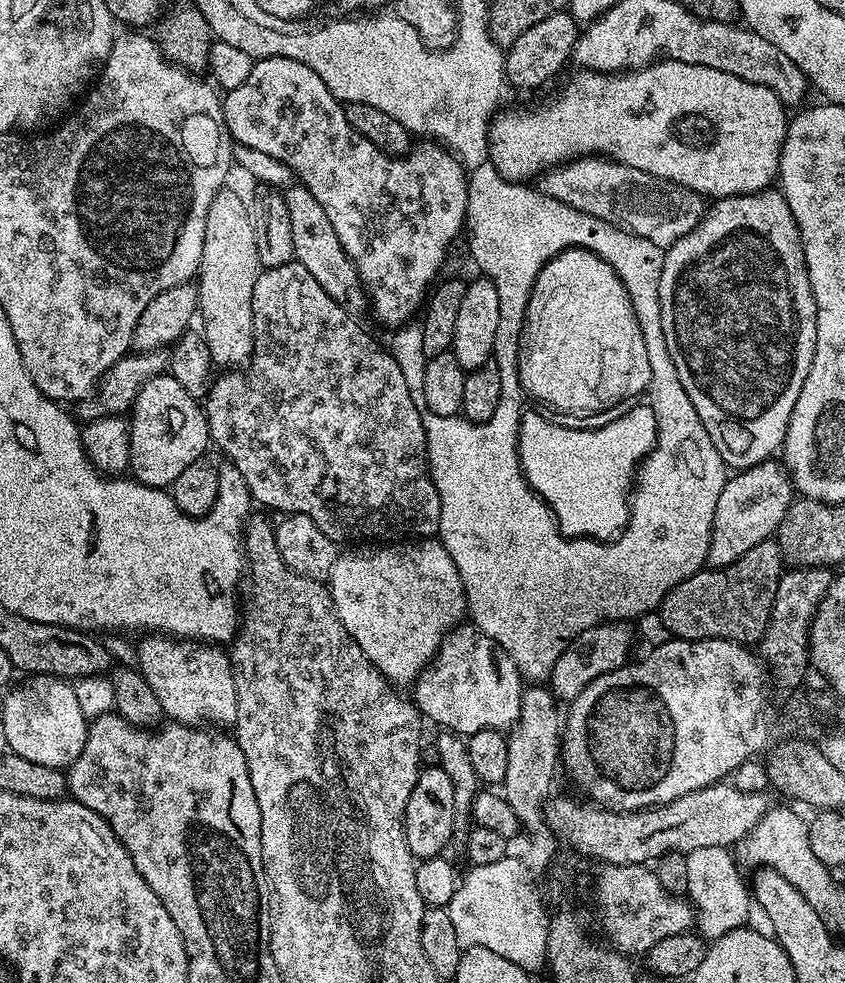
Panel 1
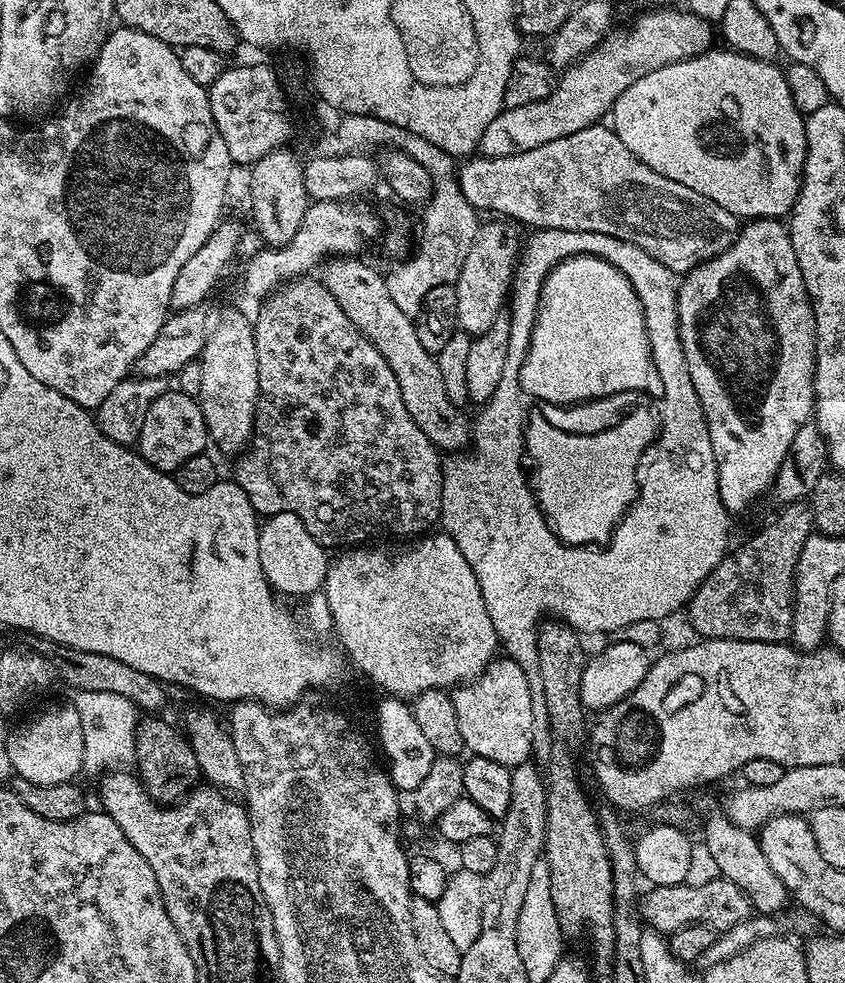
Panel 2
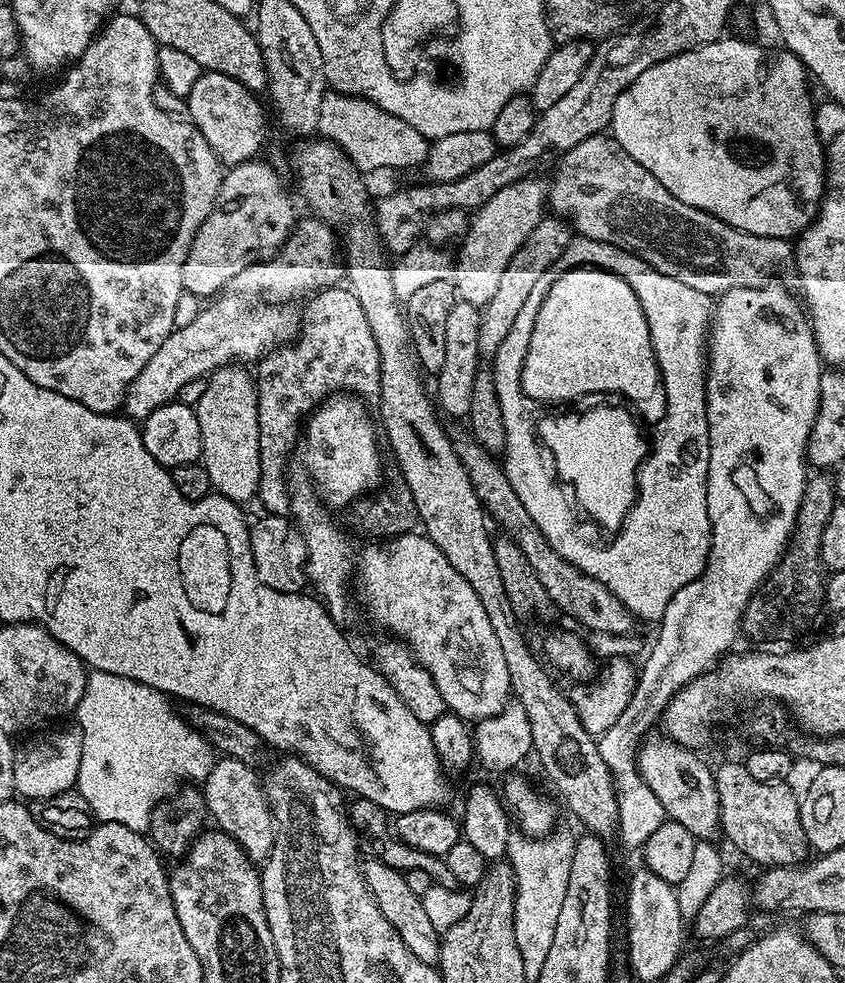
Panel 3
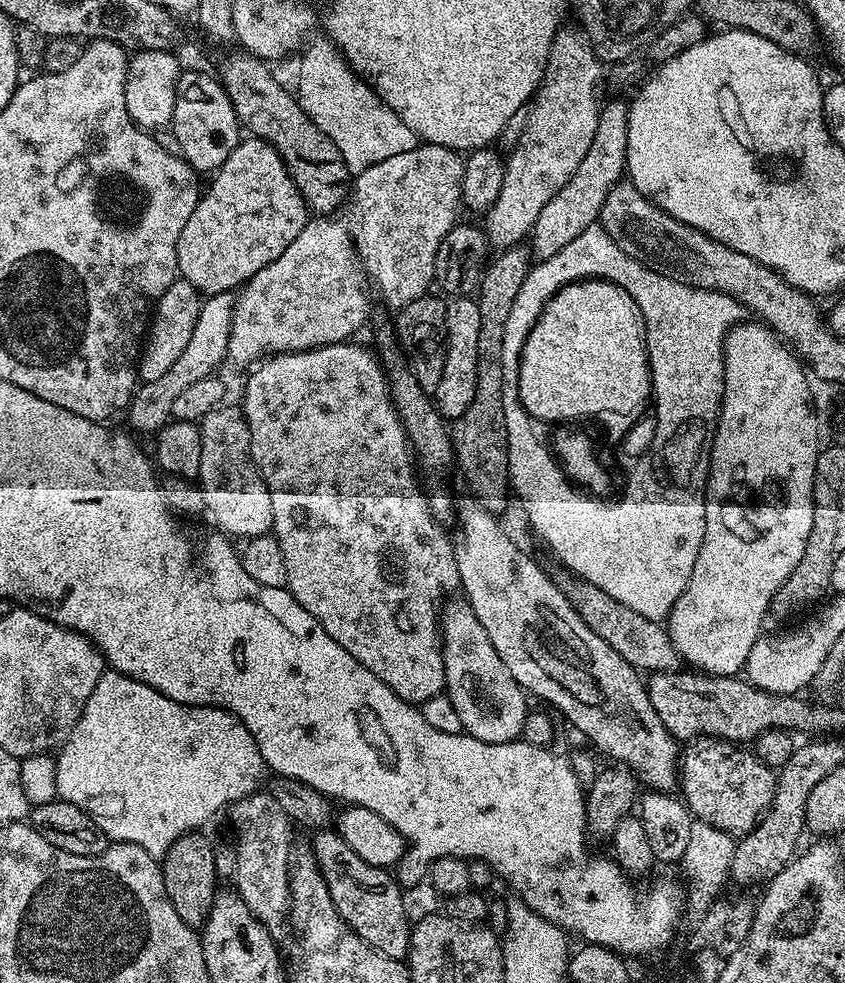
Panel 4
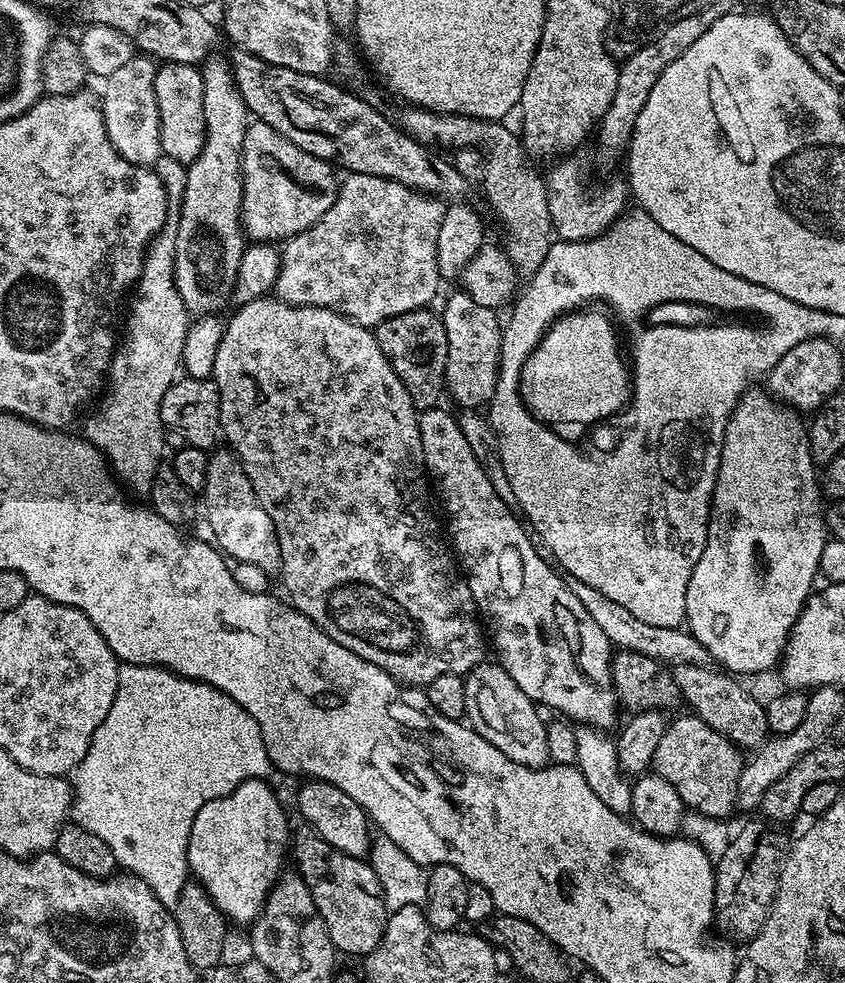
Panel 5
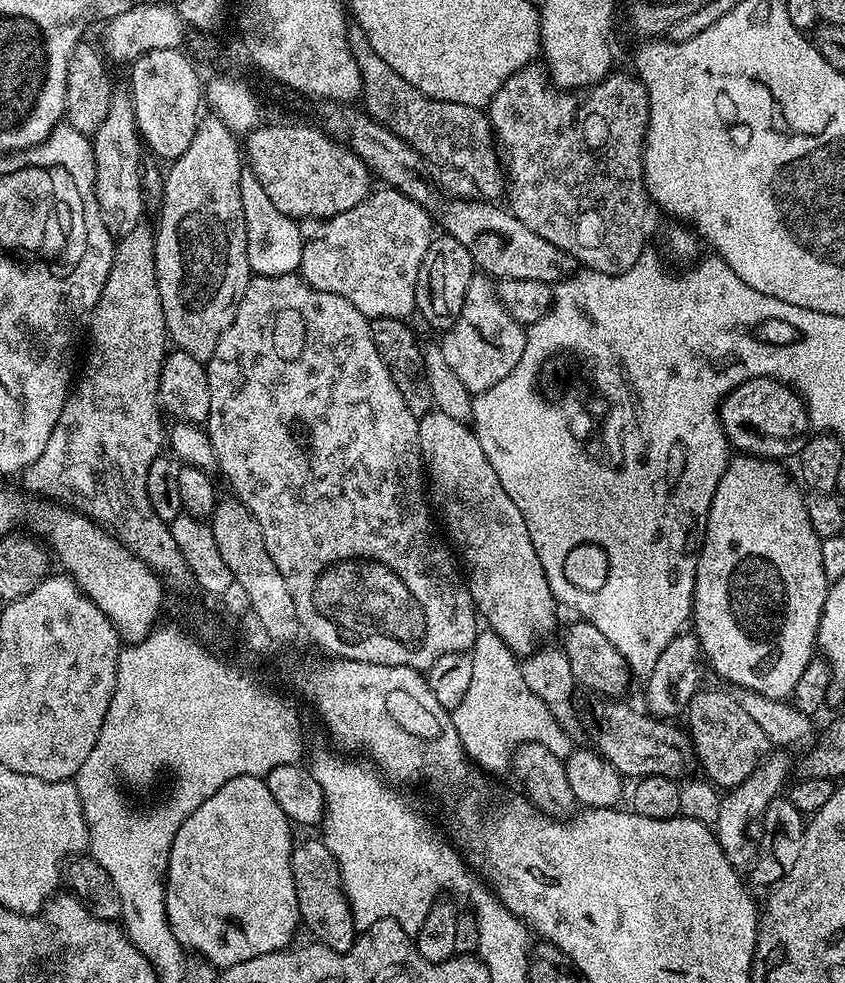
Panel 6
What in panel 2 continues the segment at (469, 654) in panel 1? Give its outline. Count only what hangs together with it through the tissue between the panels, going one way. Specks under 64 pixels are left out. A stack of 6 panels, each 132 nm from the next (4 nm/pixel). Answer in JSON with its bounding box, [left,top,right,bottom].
[451,658,532,769]

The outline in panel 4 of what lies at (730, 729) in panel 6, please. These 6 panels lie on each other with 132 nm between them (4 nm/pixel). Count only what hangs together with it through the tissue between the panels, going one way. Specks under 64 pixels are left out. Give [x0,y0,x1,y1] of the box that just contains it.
[558,574,682,674]

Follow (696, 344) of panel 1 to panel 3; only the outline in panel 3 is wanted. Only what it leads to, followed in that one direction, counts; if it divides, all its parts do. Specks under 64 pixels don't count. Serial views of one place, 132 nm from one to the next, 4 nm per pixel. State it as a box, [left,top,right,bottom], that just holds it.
[596,282,822,771]

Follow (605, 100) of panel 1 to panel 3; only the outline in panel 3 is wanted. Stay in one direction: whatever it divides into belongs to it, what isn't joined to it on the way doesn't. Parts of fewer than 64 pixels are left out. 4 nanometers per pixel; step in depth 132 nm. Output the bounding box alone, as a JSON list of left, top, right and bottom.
[610,39,826,241]

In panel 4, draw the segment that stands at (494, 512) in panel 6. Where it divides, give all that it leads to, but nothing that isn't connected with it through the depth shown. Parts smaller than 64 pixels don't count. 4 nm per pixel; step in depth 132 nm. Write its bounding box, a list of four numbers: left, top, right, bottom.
[456,494,682,793]

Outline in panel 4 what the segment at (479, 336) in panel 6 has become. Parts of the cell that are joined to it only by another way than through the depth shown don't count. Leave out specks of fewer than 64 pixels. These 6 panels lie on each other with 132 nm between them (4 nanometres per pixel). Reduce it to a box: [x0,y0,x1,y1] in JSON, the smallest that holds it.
[434,298,482,422]

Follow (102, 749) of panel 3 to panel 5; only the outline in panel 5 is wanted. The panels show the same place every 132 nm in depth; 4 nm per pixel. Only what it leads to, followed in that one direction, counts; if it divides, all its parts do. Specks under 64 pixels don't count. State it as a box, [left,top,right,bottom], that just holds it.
[70,663,274,910]

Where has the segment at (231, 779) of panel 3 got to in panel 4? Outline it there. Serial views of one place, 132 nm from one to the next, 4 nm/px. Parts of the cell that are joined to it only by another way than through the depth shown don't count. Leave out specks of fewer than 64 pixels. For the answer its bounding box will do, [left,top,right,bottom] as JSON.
[231,790,293,941]

